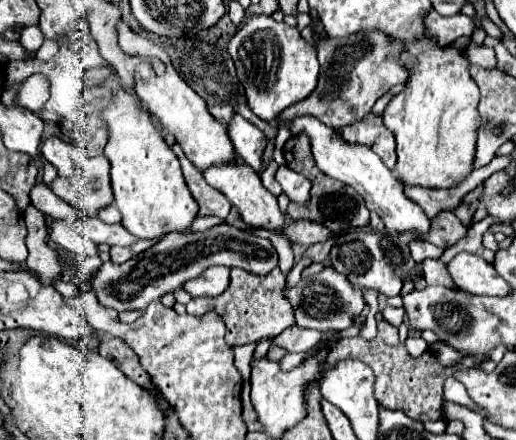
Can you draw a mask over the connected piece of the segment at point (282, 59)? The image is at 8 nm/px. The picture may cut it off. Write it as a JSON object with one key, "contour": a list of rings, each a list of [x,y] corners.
{"contour":[[[249,16],[229,42],[239,82],[245,88],[249,108],[261,120],[275,120],[285,108],[305,100],[319,80],[319,60],[315,48],[297,28],[275,22],[271,16]]]}

